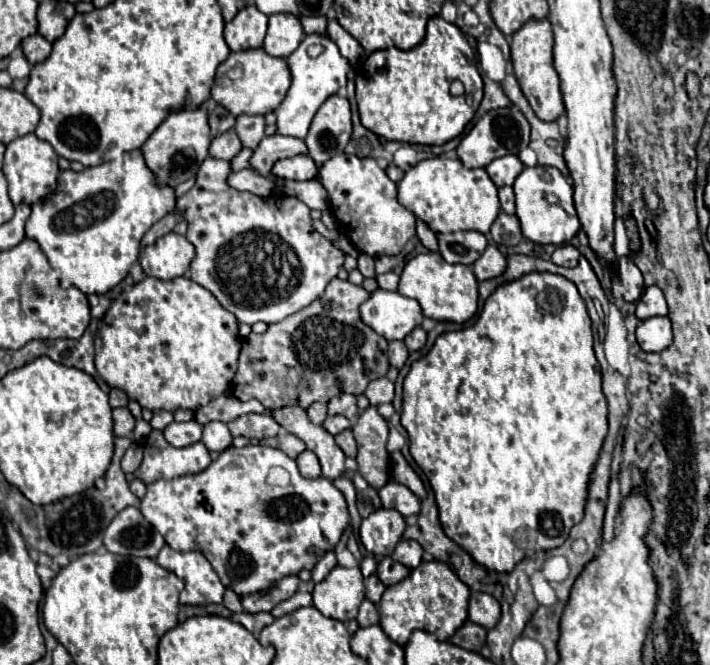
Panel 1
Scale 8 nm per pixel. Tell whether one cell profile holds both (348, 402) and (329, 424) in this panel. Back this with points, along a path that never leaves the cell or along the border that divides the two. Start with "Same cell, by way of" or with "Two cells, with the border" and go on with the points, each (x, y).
Two cells, with the border (328, 416), (342, 415), (343, 417), (346, 417), (348, 420), (352, 422)

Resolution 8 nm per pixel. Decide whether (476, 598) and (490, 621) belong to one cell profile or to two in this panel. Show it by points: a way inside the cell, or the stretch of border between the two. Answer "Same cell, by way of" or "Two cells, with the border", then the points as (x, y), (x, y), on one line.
Same cell, by way of (485, 619)

